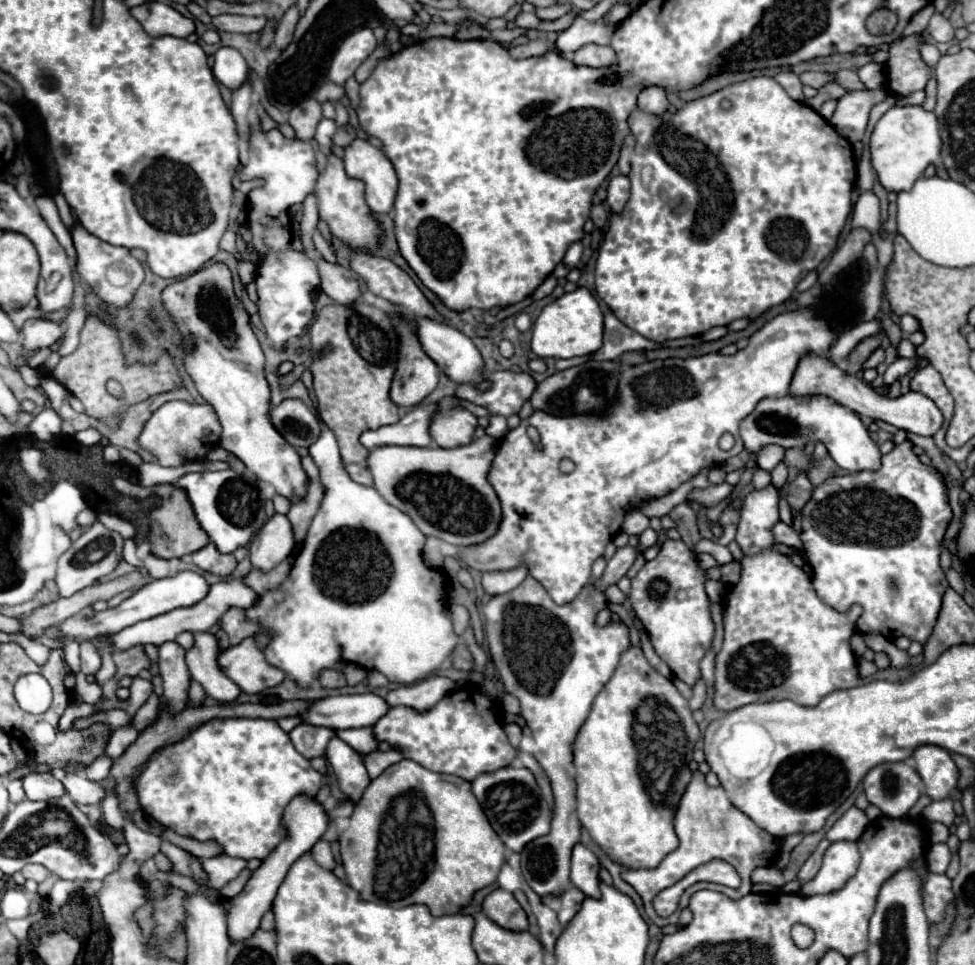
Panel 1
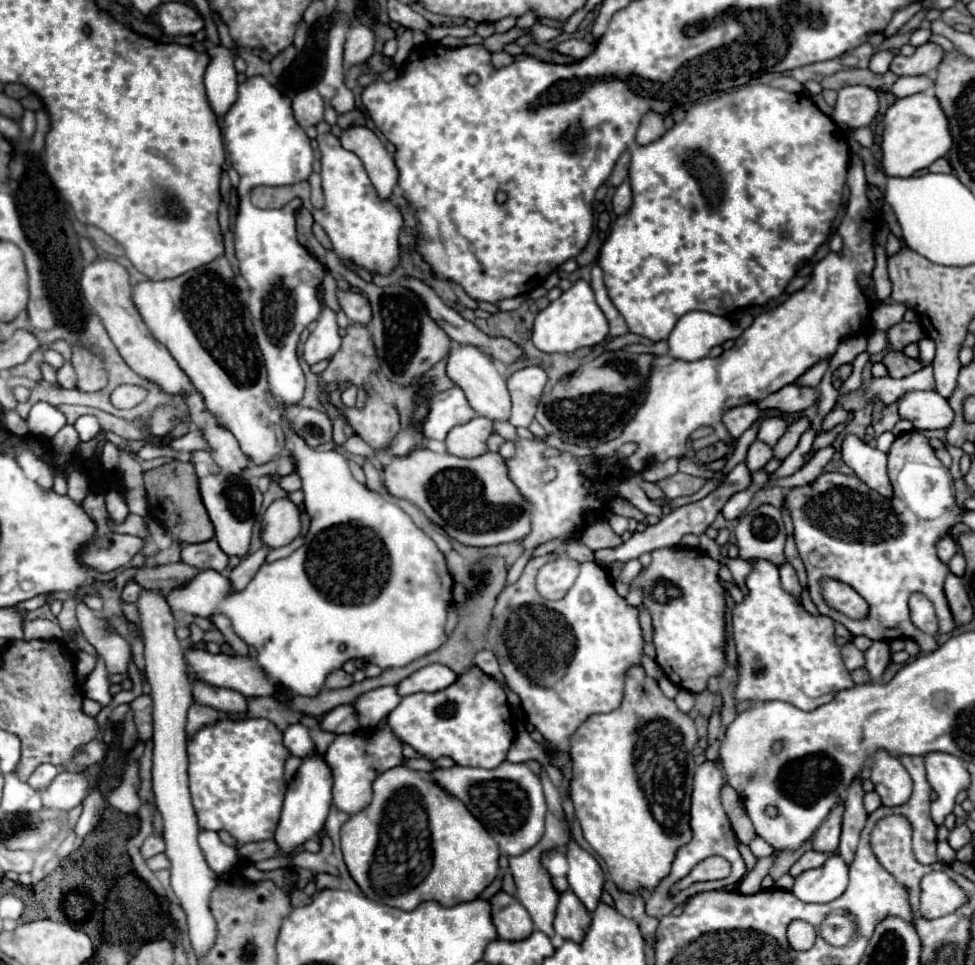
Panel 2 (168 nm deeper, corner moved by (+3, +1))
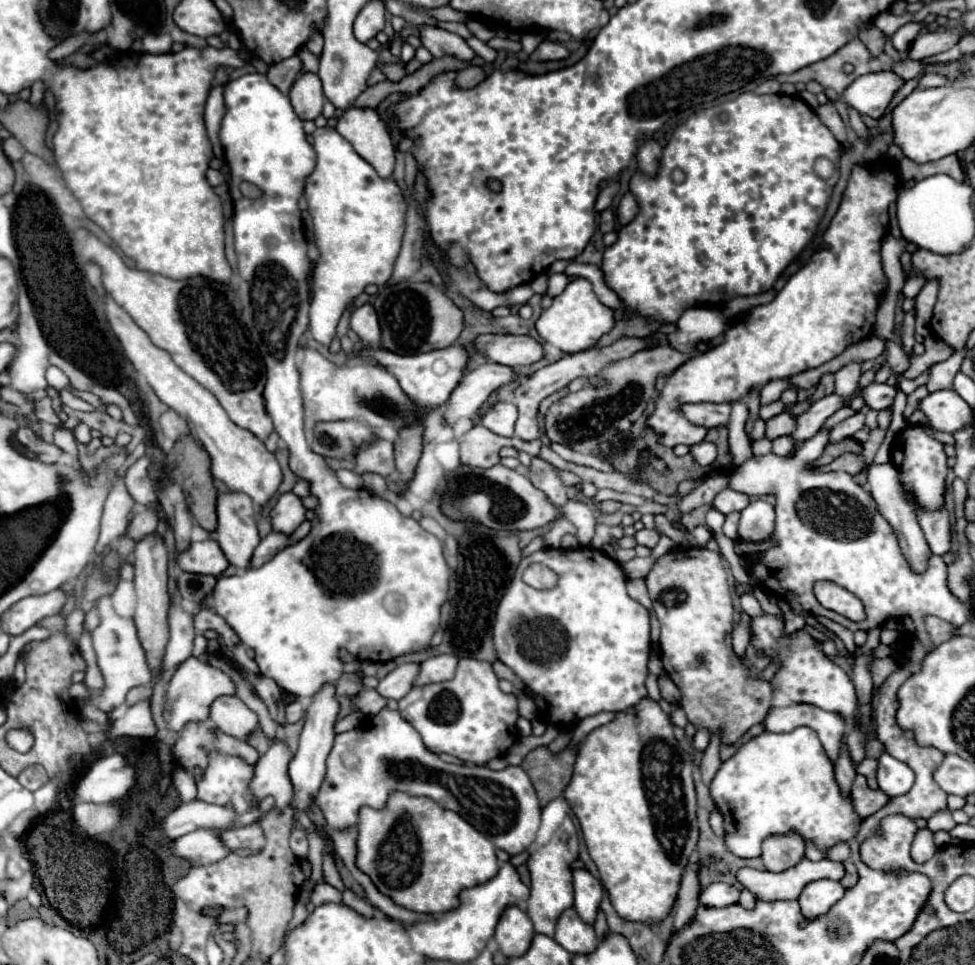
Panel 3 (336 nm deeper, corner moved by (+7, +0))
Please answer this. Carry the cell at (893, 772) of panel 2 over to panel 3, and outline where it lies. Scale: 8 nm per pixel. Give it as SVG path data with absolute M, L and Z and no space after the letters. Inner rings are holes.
M882 753L878 757L876 779L880 791L884 791L884 795L892 799L910 791L910 787L914 785L914 771L906 763L894 759L892 755Z

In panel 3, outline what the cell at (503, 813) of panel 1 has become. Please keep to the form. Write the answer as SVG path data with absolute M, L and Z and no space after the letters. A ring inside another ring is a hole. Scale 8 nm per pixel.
M384 707L368 723L336 735L334 747L328 755L328 773L316 803L330 829L344 829L358 821L358 807L368 805L382 809L388 793L396 789L410 795L432 797L444 809L456 811L510 857L532 845L542 821L542 805L530 777L520 765L508 765L502 771L492 771L488 767L446 763L424 747L418 731L414 731L398 711Z

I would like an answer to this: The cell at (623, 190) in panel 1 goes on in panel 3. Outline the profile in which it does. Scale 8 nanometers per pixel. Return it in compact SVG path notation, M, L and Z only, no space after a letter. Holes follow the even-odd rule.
M624 193L624 197L620 199L620 205L618 205L618 211L616 211L620 225L630 223L636 217L636 213L638 213L638 203L636 203L634 195L632 193Z

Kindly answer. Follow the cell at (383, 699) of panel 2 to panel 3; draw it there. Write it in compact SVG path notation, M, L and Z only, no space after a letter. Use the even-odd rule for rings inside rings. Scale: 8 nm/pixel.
M404 663L404 665L396 667L392 673L388 673L384 679L380 679L376 691L384 699L396 699L398 701L412 689L412 681L416 675L418 675L418 665Z

